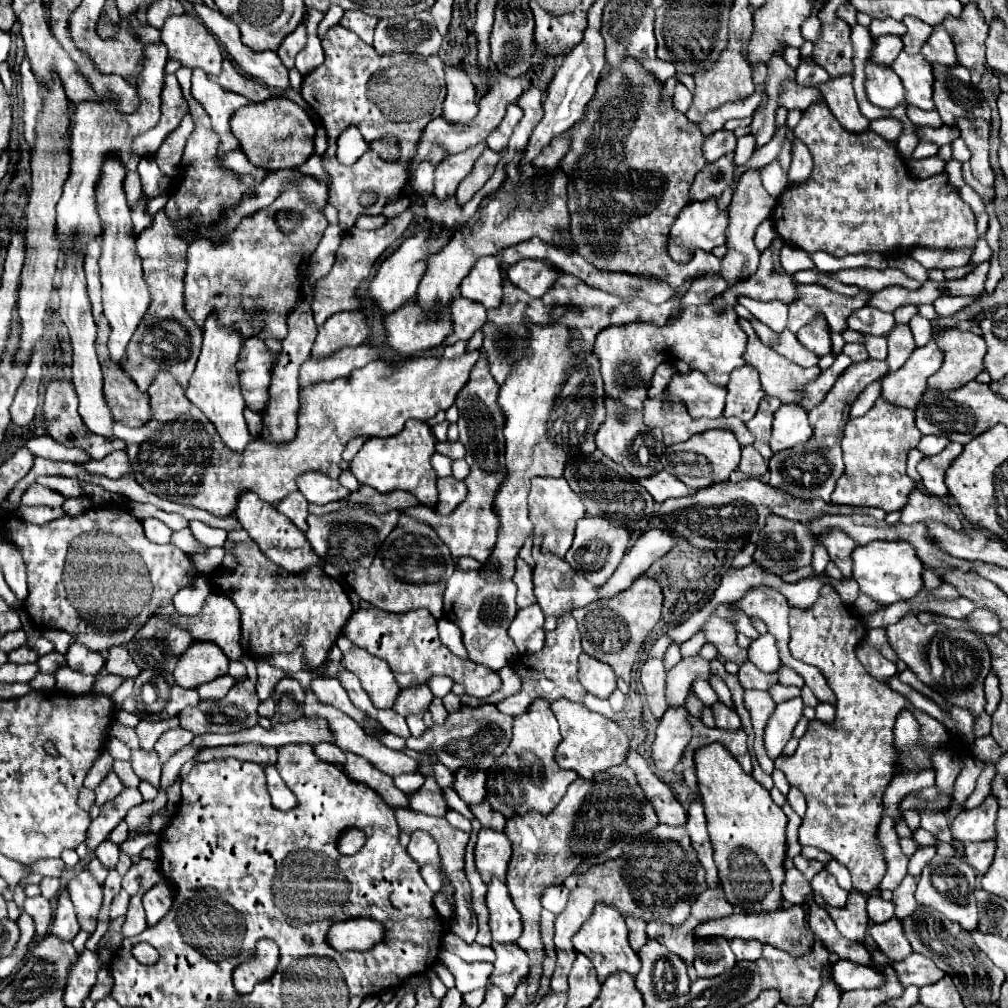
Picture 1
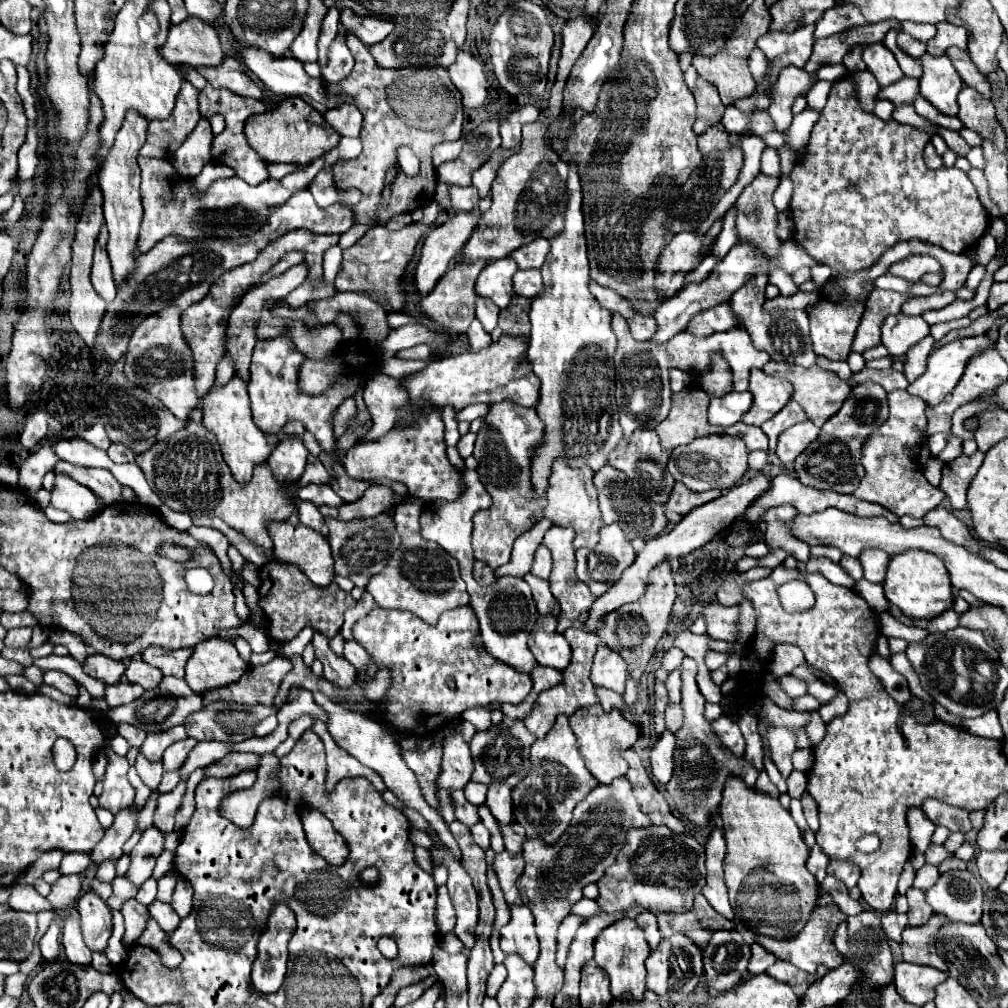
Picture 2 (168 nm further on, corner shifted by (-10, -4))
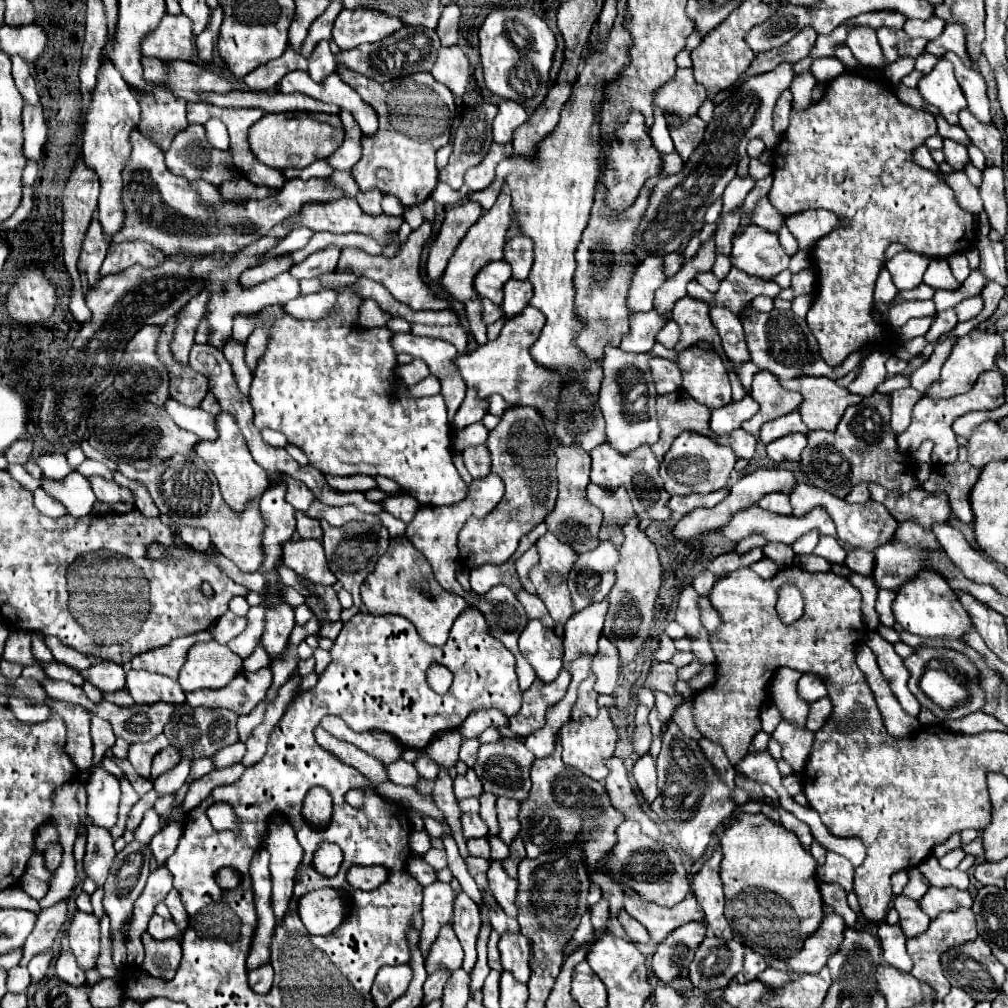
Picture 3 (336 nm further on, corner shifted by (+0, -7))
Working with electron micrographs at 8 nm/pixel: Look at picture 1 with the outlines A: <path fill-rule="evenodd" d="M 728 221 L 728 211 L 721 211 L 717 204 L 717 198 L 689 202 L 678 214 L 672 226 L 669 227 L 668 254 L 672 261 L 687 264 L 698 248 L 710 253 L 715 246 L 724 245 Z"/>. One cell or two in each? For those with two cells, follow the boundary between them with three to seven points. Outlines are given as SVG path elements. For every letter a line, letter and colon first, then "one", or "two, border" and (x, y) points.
A: one

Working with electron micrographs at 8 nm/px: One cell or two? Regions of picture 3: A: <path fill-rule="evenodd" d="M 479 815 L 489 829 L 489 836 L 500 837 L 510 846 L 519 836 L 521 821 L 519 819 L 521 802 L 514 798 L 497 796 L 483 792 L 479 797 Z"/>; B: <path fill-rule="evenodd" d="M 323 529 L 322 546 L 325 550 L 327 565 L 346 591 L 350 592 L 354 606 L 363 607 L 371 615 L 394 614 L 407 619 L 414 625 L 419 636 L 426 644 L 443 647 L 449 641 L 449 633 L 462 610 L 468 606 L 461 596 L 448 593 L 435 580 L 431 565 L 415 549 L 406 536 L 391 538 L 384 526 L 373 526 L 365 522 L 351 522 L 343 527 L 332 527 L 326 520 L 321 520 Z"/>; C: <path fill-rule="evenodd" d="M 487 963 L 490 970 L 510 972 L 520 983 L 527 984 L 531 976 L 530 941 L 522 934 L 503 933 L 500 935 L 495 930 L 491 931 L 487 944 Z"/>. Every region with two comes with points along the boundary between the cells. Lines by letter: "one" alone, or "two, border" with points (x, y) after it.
A: two, border (498, 796), (496, 799), (496, 816), (499, 835)
B: two, border (391, 538), (385, 553), (359, 586), (360, 600), (363, 606)
C: two, border (501, 935), (497, 946), (502, 969)

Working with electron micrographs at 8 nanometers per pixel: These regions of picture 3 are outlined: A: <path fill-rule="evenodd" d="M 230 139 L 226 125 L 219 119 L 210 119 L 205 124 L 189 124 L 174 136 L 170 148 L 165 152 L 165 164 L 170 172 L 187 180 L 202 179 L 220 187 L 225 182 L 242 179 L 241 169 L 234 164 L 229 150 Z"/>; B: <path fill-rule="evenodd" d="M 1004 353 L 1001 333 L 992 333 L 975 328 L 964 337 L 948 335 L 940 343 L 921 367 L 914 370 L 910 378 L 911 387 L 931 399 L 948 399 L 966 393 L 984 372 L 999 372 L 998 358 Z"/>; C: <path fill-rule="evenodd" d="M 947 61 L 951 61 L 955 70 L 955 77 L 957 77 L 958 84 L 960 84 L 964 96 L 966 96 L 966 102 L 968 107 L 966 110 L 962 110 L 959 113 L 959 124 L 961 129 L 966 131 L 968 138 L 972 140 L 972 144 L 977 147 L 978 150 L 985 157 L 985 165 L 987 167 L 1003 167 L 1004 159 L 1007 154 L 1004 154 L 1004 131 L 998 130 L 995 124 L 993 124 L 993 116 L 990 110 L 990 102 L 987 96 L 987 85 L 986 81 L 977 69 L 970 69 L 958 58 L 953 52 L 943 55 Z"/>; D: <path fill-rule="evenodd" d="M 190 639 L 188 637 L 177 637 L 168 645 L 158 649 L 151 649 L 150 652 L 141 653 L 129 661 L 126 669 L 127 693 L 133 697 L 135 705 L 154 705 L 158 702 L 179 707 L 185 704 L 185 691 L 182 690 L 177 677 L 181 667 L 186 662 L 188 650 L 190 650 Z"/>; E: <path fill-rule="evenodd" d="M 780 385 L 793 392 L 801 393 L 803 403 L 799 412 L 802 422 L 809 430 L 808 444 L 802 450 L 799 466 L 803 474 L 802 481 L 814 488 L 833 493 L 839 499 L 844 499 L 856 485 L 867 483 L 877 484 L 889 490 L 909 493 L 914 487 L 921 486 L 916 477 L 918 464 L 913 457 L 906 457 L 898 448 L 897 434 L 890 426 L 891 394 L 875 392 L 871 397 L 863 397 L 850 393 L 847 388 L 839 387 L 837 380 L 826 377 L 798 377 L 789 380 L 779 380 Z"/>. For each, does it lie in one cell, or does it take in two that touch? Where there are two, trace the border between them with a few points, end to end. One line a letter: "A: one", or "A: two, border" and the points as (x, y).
A: two, border (205, 124), (205, 135), (208, 142), (220, 149), (228, 149)
B: two, border (959, 338), (953, 344), (949, 355), (941, 365), (939, 376), (927, 389), (925, 395)
C: two, border (967, 107), (981, 122), (992, 124)
D: two, border (128, 667), (130, 666), (136, 670), (144, 669), (158, 672), (176, 680)
E: two, border (865, 398), (857, 404), (852, 404), (832, 431), (818, 429), (809, 432)

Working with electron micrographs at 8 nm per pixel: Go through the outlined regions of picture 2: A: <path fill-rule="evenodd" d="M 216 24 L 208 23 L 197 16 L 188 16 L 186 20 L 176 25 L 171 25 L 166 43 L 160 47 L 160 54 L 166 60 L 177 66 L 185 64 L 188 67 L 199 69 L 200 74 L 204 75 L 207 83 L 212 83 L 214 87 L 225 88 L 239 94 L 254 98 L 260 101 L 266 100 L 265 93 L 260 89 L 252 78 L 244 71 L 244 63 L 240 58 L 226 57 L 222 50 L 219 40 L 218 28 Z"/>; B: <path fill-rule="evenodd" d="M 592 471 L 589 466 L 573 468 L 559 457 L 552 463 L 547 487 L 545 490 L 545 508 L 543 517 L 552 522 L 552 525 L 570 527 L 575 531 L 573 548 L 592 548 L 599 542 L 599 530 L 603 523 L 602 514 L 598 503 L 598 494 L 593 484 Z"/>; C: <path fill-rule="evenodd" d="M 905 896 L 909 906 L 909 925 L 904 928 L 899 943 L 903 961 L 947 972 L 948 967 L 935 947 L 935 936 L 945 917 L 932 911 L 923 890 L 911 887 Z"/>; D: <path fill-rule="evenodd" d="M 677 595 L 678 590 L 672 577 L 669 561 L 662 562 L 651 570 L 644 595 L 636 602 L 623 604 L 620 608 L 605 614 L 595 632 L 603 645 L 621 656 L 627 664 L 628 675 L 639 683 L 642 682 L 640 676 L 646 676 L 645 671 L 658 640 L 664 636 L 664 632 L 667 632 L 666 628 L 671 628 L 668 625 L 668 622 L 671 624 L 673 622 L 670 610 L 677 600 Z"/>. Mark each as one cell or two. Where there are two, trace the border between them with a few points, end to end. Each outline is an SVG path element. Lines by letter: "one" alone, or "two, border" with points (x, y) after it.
A: two, border (227, 57), (221, 64), (203, 66), (199, 69)
B: one
C: two, border (935, 914), (921, 925), (908, 925)
D: one

